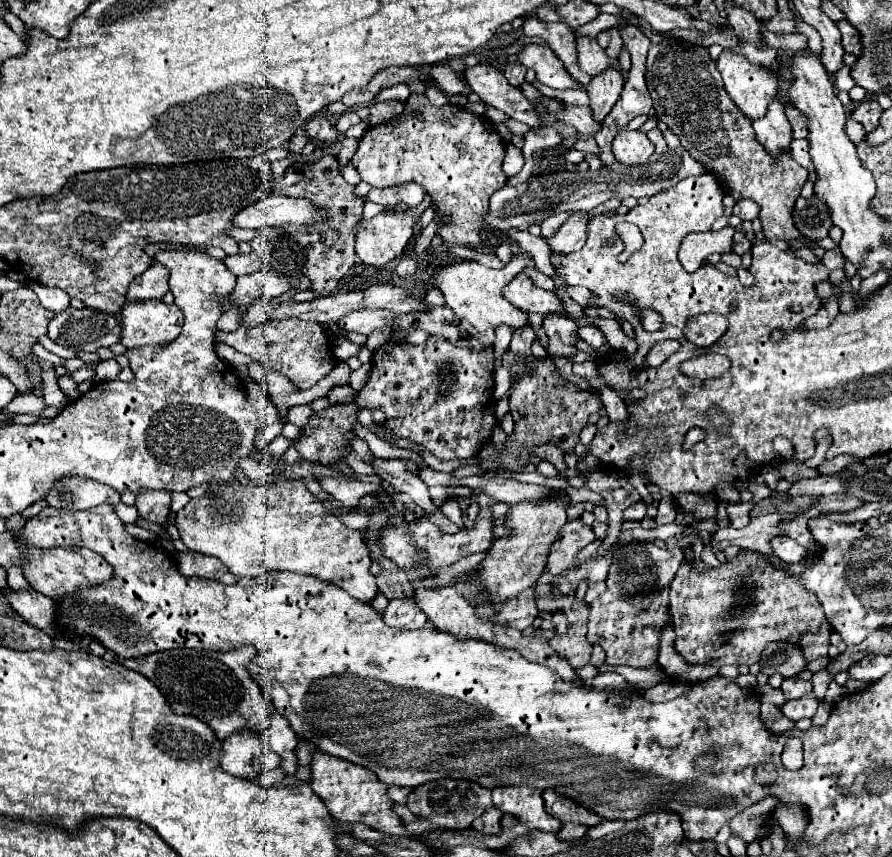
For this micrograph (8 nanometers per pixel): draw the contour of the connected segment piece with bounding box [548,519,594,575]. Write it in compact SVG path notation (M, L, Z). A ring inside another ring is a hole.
M582 519L568 521L564 525L564 531L560 533L560 541L556 541L552 545L552 551L548 555L548 571L552 575L566 571L572 565L572 561L576 559L578 551L592 541L594 541L592 527L584 525Z

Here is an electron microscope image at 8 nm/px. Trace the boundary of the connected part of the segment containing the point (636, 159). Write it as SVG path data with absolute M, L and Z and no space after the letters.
M622 129L612 141L612 151L616 155L616 161L620 163L640 165L646 163L648 157L654 153L654 145L646 137L646 133Z

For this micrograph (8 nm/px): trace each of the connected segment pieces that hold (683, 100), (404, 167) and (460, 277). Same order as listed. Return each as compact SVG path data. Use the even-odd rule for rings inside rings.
M662 33L658 43L650 43L644 79L654 101L656 117L678 135L682 147L698 163L716 175L724 193L736 201L746 197L760 205L758 217L766 239L792 241L800 237L792 223L792 205L808 179L808 171L800 167L790 153L772 157L756 141L750 127L752 121L736 109L736 103L732 103L724 91L720 71L716 69L716 61L710 59L708 49Z
M412 93L406 103L408 105L400 117L370 127L360 139L358 151L352 157L356 171L362 181L368 181L372 187L392 187L408 181L426 187L438 207L438 213L448 215L446 225L438 231L446 245L486 245L488 239L484 239L480 219L484 219L484 211L488 211L490 195L508 181L502 171L502 137L490 119L474 115L464 107L434 107L426 95L418 93ZM416 113L424 119L420 121ZM458 143L464 143L468 151L458 151Z
M516 253L516 255L512 255L512 261L504 269L490 269L476 261L452 259L452 261L444 261L434 267L432 283L434 283L434 287L438 287L442 291L446 305L452 311L456 311L456 315L460 319L472 323L480 333L484 333L488 327L496 329L502 323L510 325L516 331L516 329L524 327L524 323L528 323L528 315L524 315L518 307L512 307L512 303L508 303L502 297L502 289L506 287L506 281L510 281L514 275L518 275L531 260L533 258L528 253Z

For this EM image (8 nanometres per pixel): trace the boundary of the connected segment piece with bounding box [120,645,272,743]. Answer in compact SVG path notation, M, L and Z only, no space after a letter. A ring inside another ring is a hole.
M242 645L238 649L226 653L214 651L194 651L194 649L174 649L164 653L152 653L140 659L120 659L128 669L142 673L148 677L160 693L166 697L170 709L176 715L192 715L204 721L216 735L216 739L224 741L232 733L242 729L254 729L268 743L270 733L270 705L266 711L266 697L260 687L250 679L246 665L254 657L252 645Z

